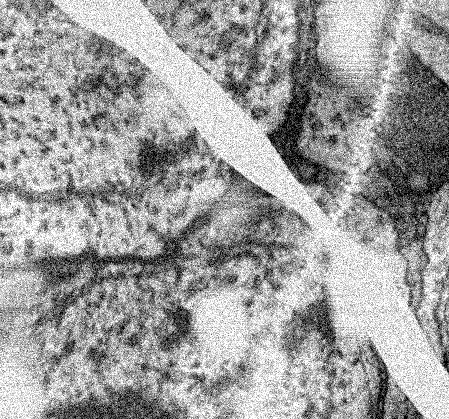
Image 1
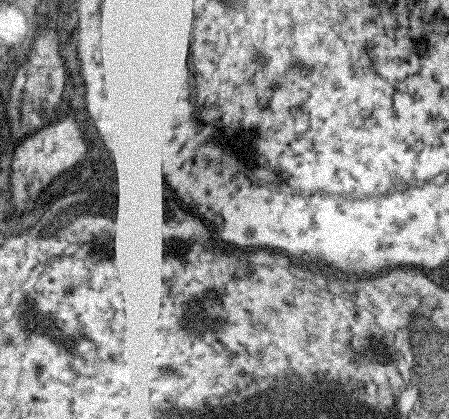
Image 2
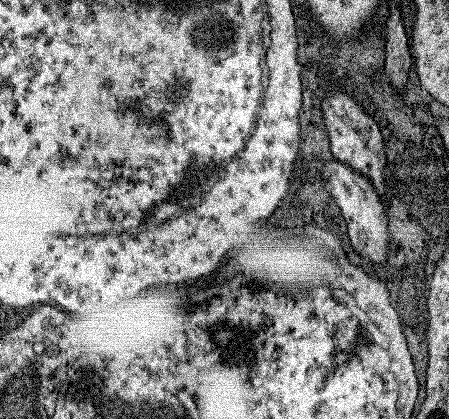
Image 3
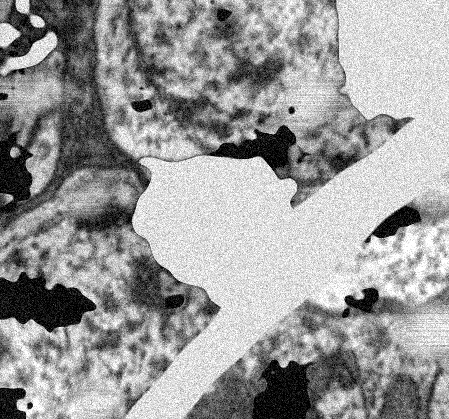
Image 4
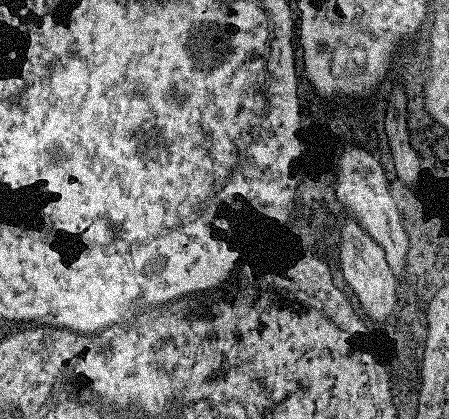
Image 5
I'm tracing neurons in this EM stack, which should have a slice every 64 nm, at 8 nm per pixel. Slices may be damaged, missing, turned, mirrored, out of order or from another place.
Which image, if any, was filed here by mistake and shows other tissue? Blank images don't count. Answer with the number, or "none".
none

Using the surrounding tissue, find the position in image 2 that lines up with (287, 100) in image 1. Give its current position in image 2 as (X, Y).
(99, 114)

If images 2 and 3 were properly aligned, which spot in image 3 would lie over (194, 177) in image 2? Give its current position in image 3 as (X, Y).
(236, 208)

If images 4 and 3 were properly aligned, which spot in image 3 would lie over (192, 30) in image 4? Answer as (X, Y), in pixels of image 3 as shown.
(208, 95)

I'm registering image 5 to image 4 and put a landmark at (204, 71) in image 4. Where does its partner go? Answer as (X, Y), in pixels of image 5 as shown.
(189, 144)

